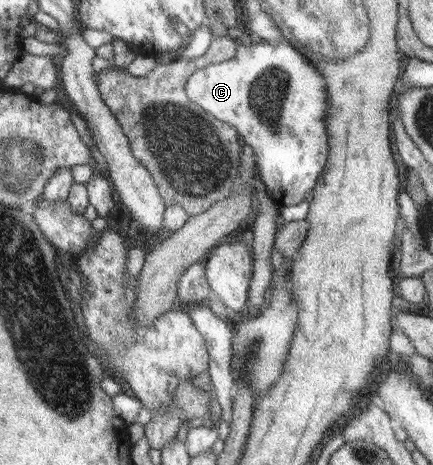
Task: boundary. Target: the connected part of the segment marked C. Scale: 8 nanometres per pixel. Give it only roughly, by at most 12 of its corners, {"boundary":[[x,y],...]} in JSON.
{"boundary":[[256,39],[194,73],[189,98],[256,155],[278,206],[327,163],[322,73]]}

